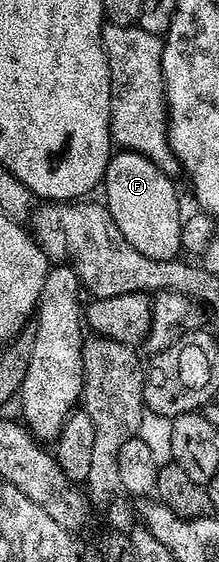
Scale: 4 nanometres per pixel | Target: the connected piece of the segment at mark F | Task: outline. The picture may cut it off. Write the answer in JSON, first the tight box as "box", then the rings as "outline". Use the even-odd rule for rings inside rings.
{"box":[103,150,183,261],"outline":[[[121,150],[109,159],[103,179],[104,205],[115,220],[123,240],[151,260],[174,261],[182,253],[181,227],[183,213],[177,199],[174,179],[156,166],[150,158],[134,150]]]}

